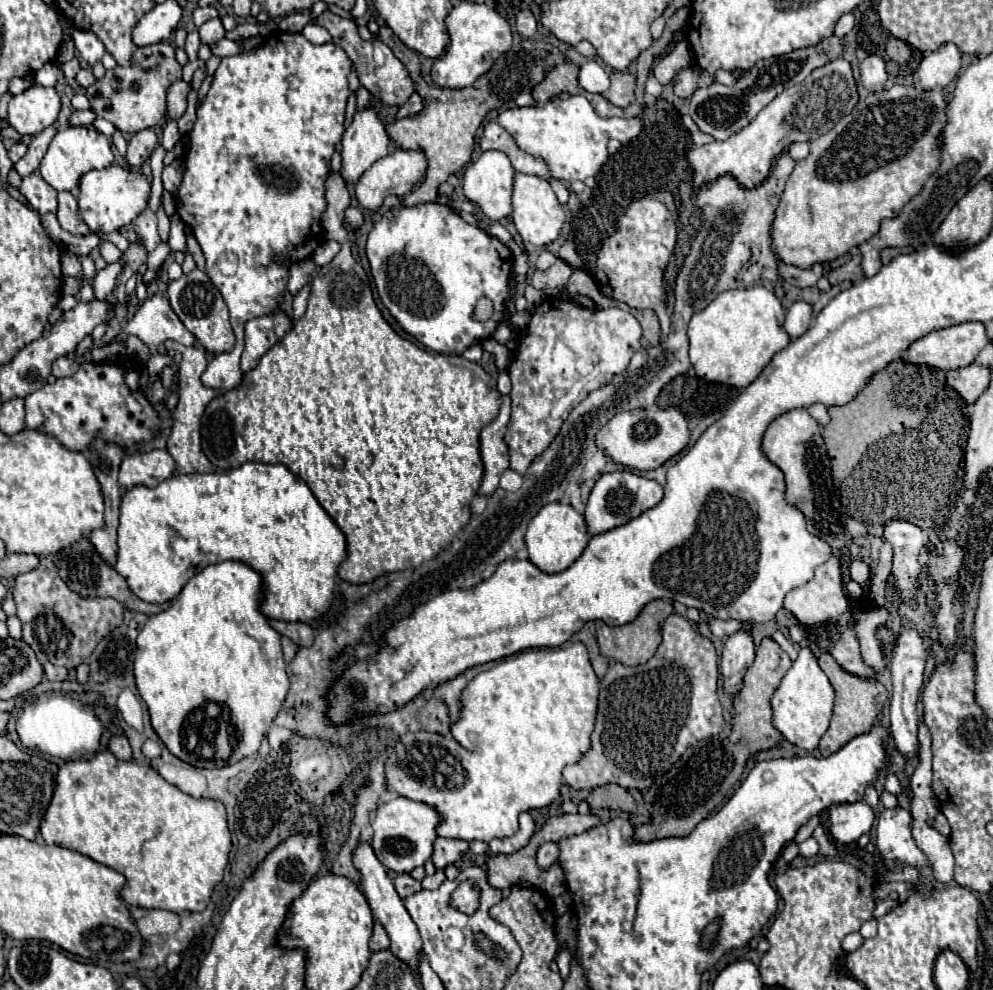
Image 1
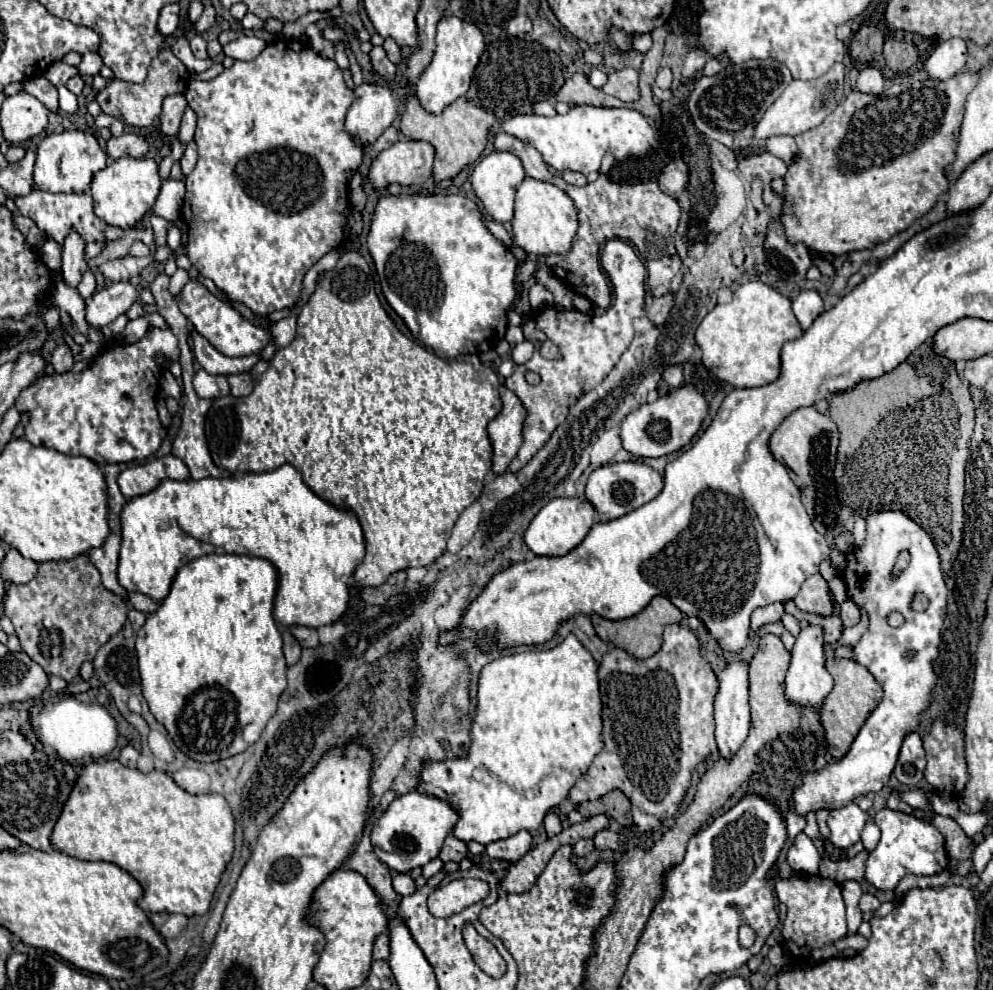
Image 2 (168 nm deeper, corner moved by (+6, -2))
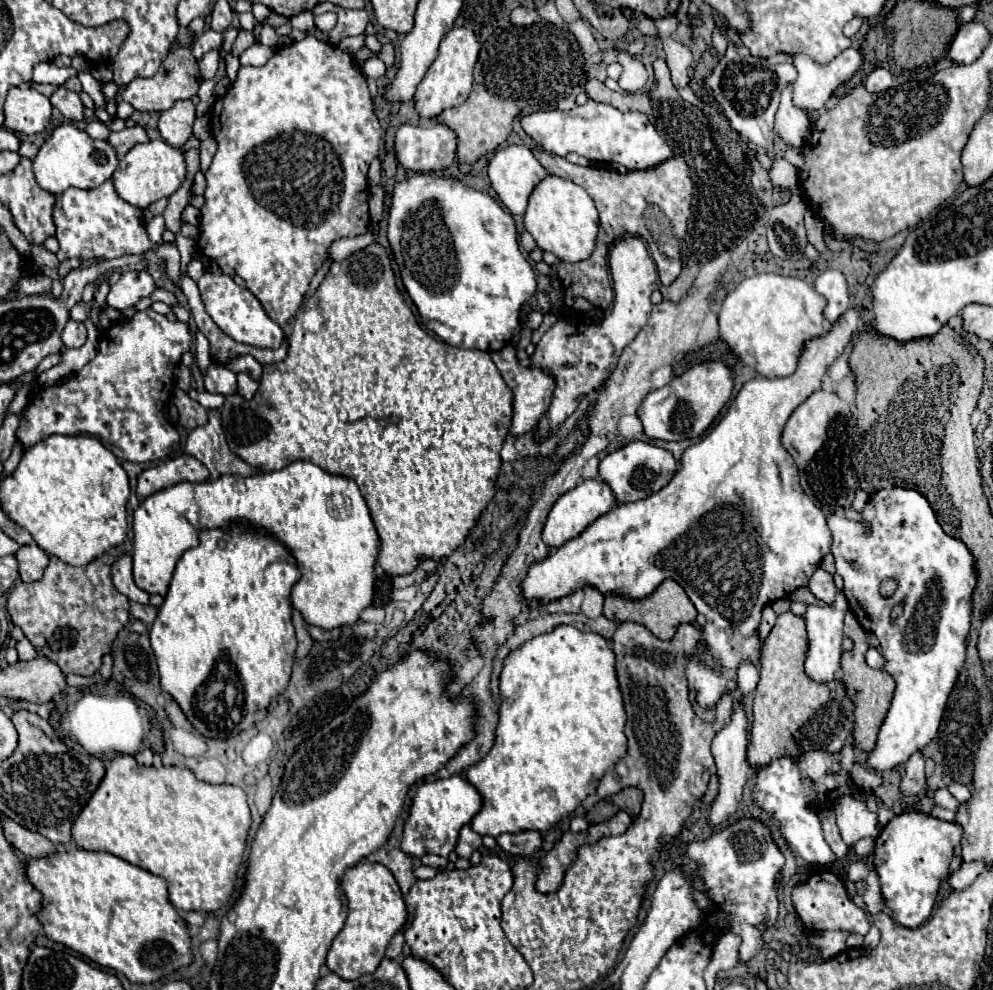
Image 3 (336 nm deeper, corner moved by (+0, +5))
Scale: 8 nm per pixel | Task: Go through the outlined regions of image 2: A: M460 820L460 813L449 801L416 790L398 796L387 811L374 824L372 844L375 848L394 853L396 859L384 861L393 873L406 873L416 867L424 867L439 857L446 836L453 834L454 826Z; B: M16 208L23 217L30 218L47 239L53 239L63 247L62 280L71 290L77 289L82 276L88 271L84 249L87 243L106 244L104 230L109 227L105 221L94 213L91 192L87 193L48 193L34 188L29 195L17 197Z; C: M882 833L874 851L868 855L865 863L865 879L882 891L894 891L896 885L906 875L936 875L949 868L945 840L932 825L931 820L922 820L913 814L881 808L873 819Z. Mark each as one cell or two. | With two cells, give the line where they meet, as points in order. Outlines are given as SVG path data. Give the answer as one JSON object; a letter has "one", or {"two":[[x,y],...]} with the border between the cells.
{"A":"one","B":{"two":[[86,243],[78,233],[71,232],[65,237],[62,246]]},"C":"one"}

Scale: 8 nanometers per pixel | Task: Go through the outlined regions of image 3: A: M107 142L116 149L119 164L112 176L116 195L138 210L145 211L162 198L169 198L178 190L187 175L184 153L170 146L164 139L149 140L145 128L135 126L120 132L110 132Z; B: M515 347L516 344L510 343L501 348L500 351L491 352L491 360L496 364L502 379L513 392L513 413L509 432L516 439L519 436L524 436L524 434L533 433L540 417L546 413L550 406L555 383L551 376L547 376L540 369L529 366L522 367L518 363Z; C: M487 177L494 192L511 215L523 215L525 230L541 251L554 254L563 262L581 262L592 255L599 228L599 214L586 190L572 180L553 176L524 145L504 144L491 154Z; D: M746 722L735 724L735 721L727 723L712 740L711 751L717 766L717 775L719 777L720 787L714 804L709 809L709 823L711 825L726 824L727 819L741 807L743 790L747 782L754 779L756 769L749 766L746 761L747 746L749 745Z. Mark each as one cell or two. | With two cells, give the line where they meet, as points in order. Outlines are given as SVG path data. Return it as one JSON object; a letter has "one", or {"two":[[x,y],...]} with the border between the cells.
{"A":{"two":[[149,140],[136,143],[119,158]]},"B":"one","C":{"two":[[548,174],[531,190],[523,214]]},"D":"one"}

